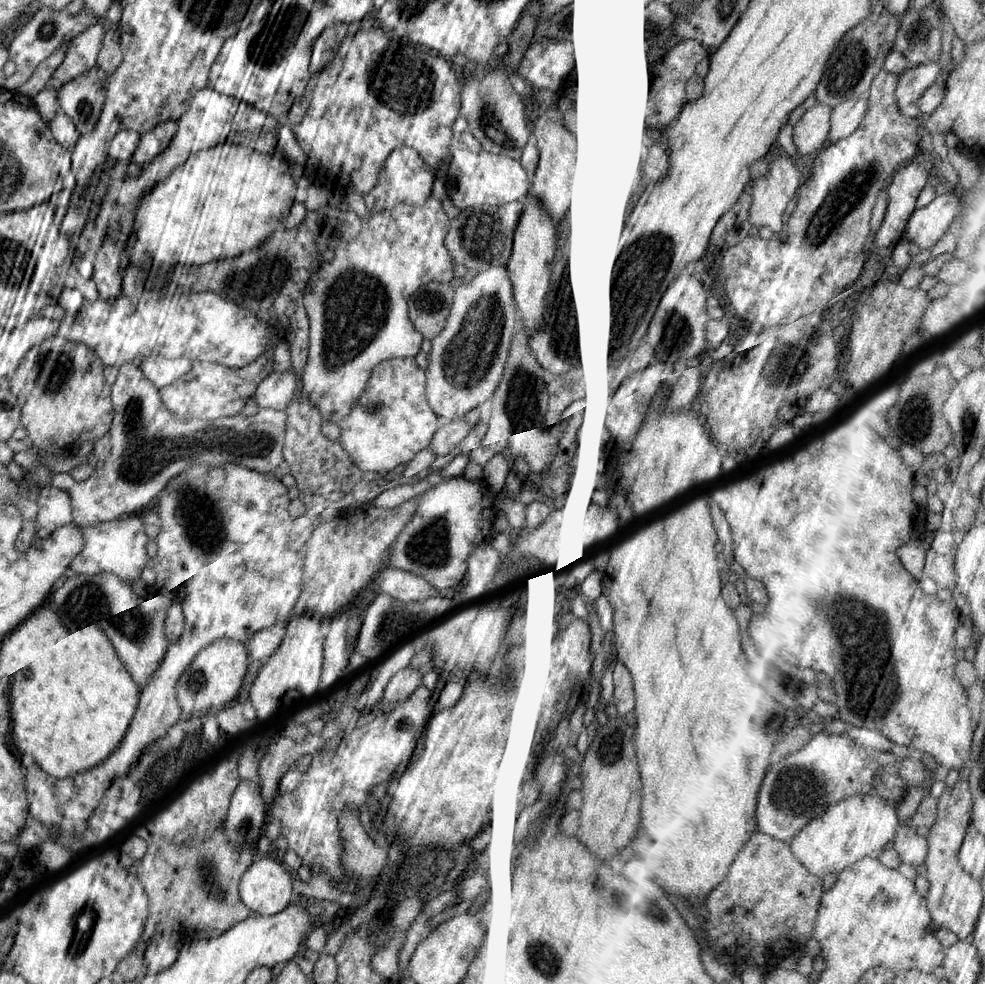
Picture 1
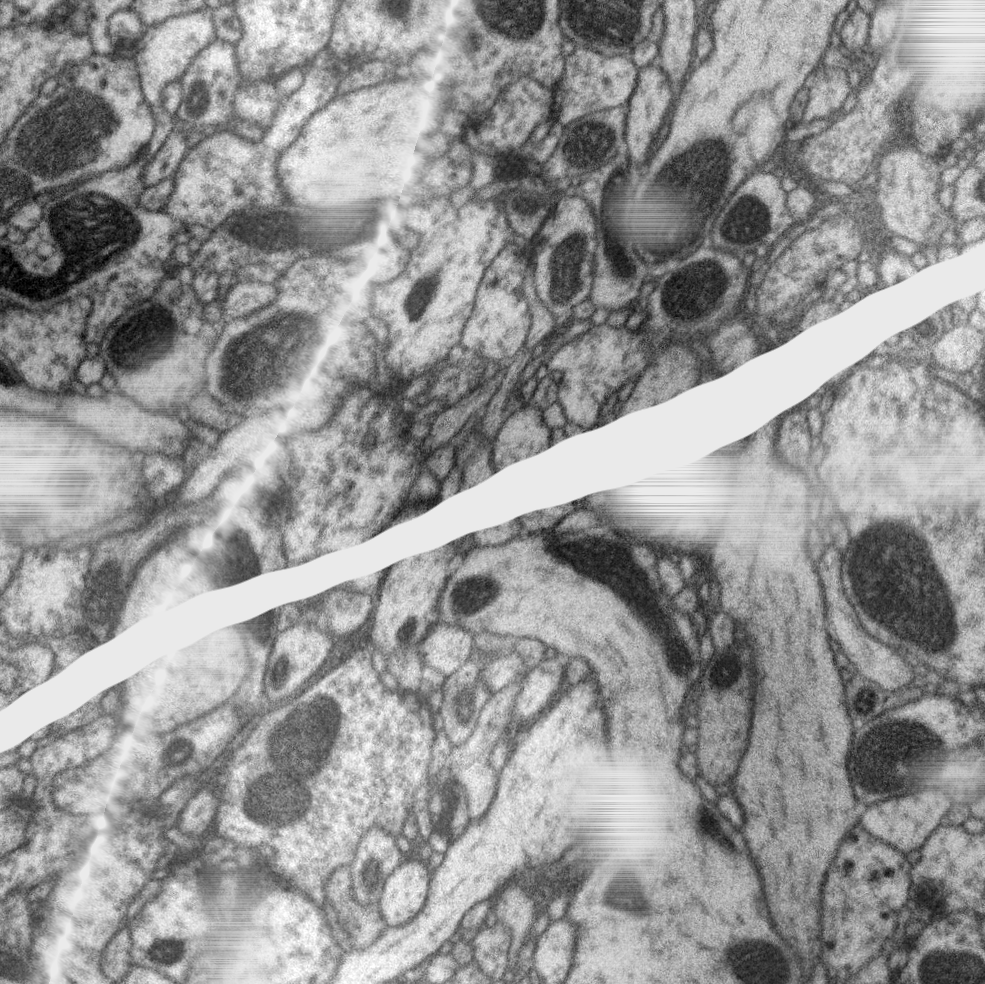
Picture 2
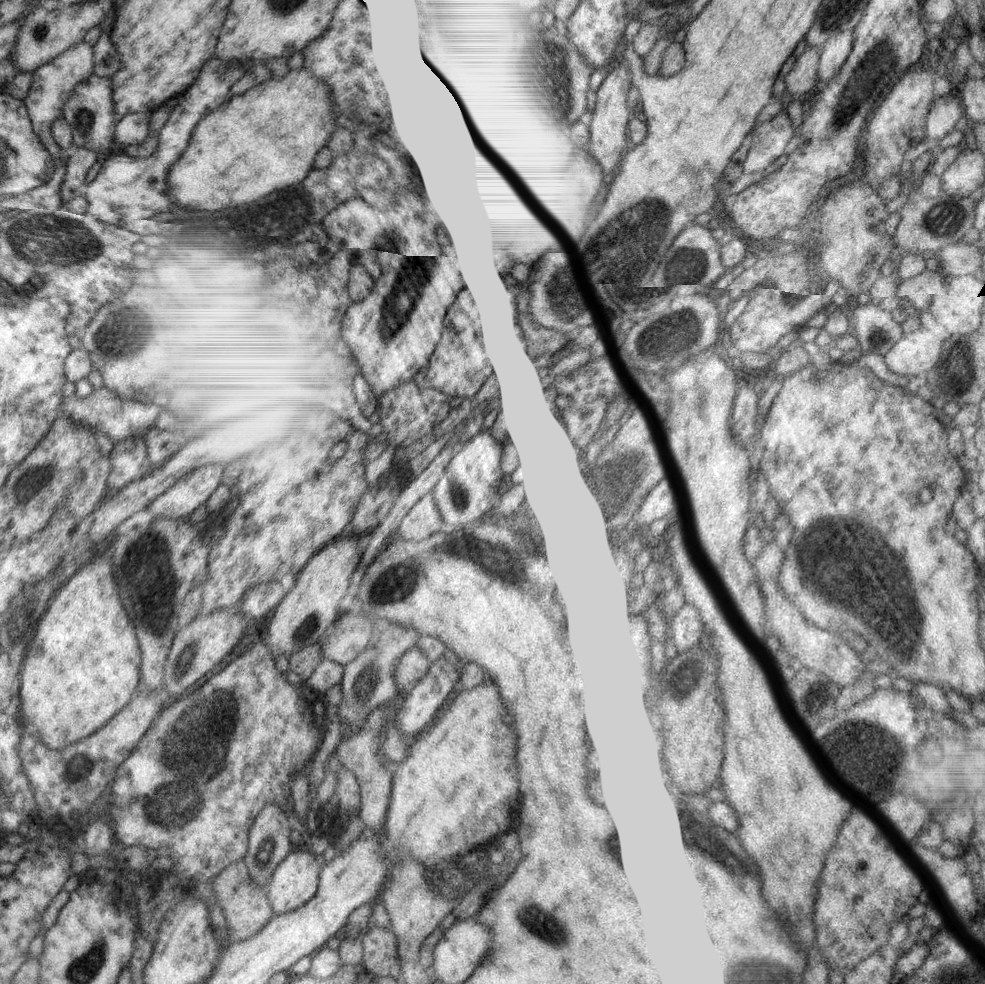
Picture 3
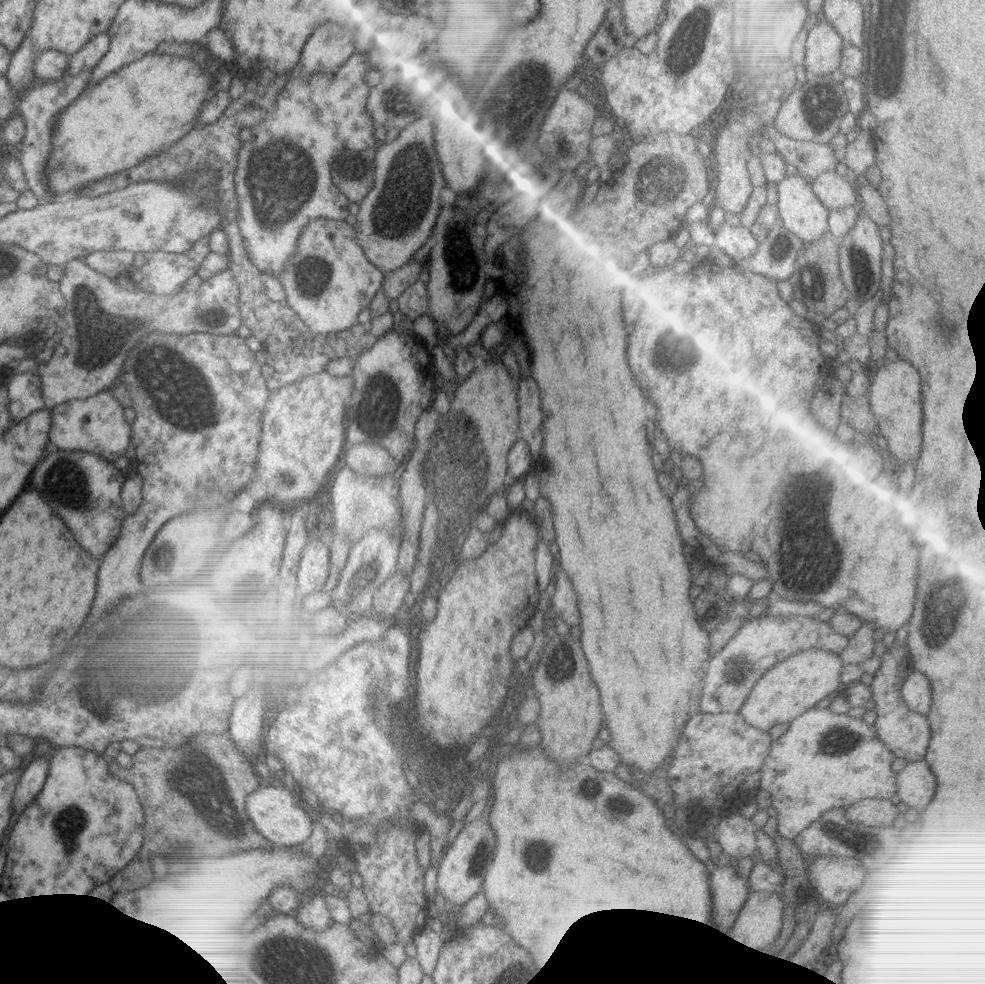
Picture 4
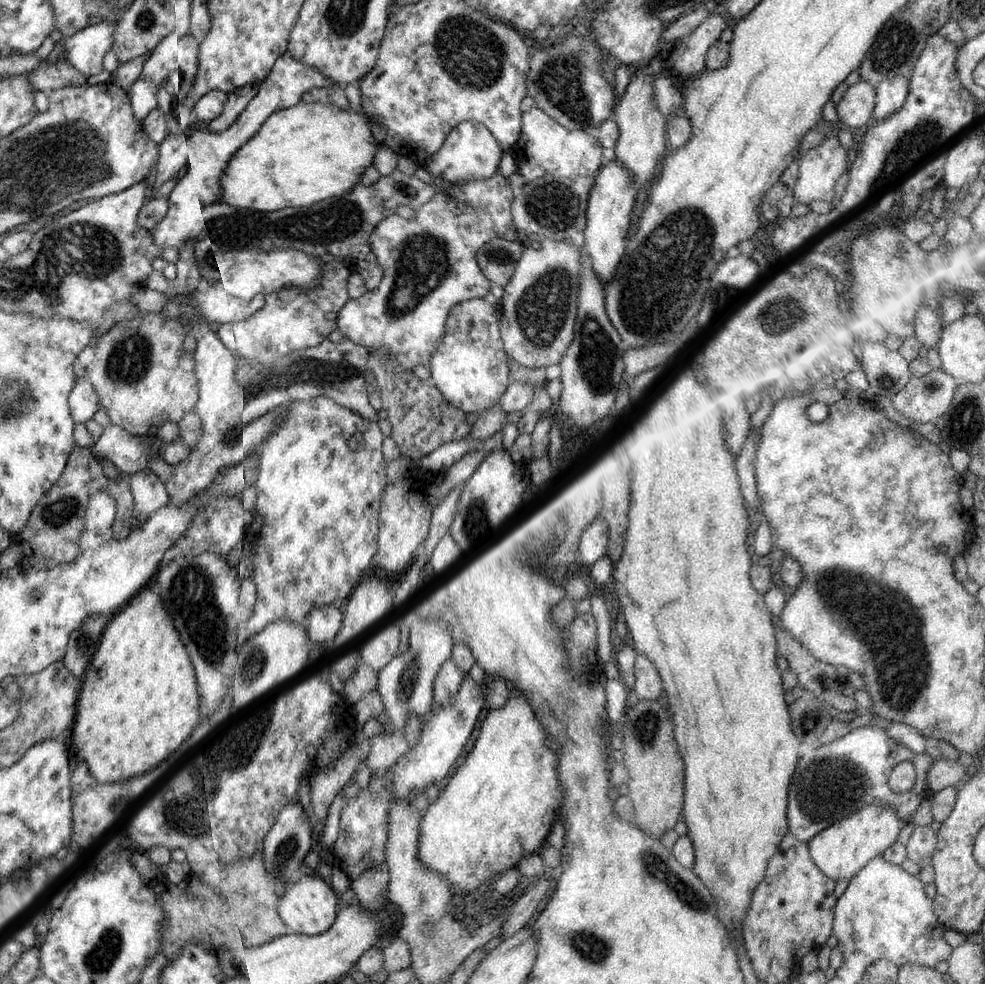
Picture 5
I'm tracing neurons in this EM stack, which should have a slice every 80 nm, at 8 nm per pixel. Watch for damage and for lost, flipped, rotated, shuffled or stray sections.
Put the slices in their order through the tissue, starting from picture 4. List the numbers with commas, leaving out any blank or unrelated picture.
4, 1, 5, 3, 2

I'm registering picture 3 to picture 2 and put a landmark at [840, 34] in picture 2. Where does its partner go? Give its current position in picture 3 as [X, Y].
[784, 87]

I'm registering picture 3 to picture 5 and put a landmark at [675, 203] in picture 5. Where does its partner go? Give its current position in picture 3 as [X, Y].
[634, 191]

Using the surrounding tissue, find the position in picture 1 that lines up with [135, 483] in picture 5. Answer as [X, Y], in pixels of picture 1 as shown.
[45, 502]

